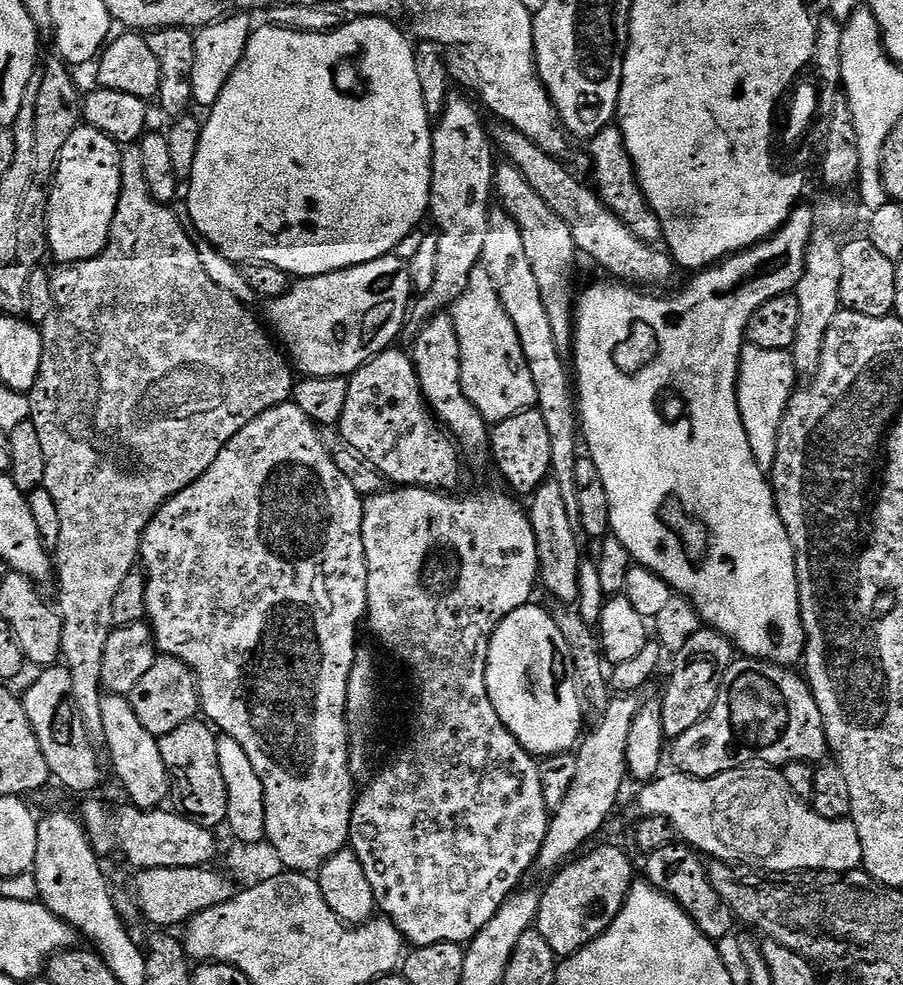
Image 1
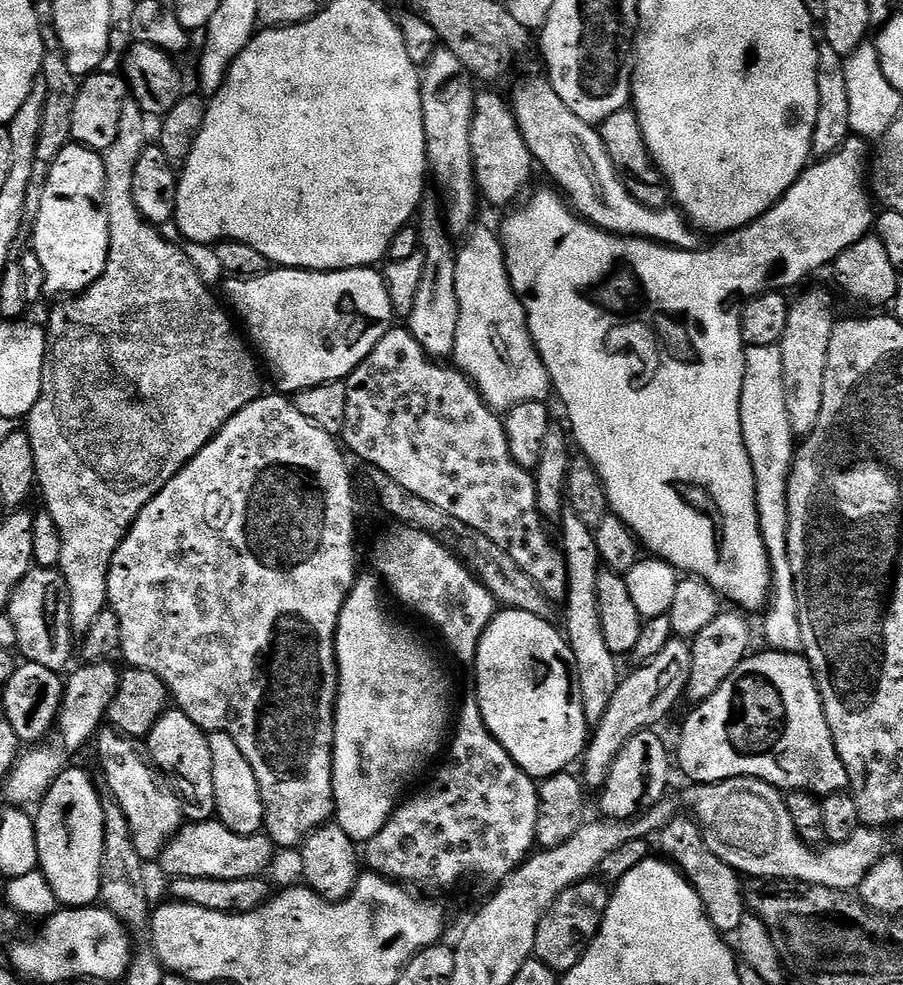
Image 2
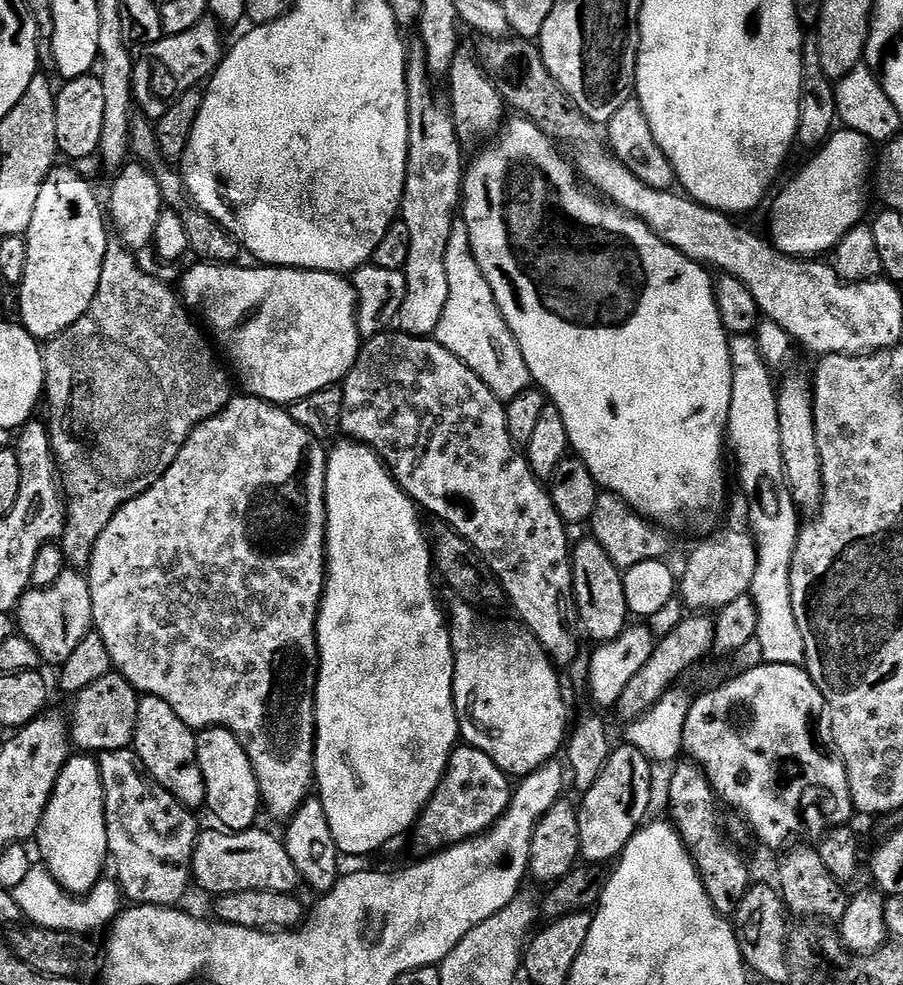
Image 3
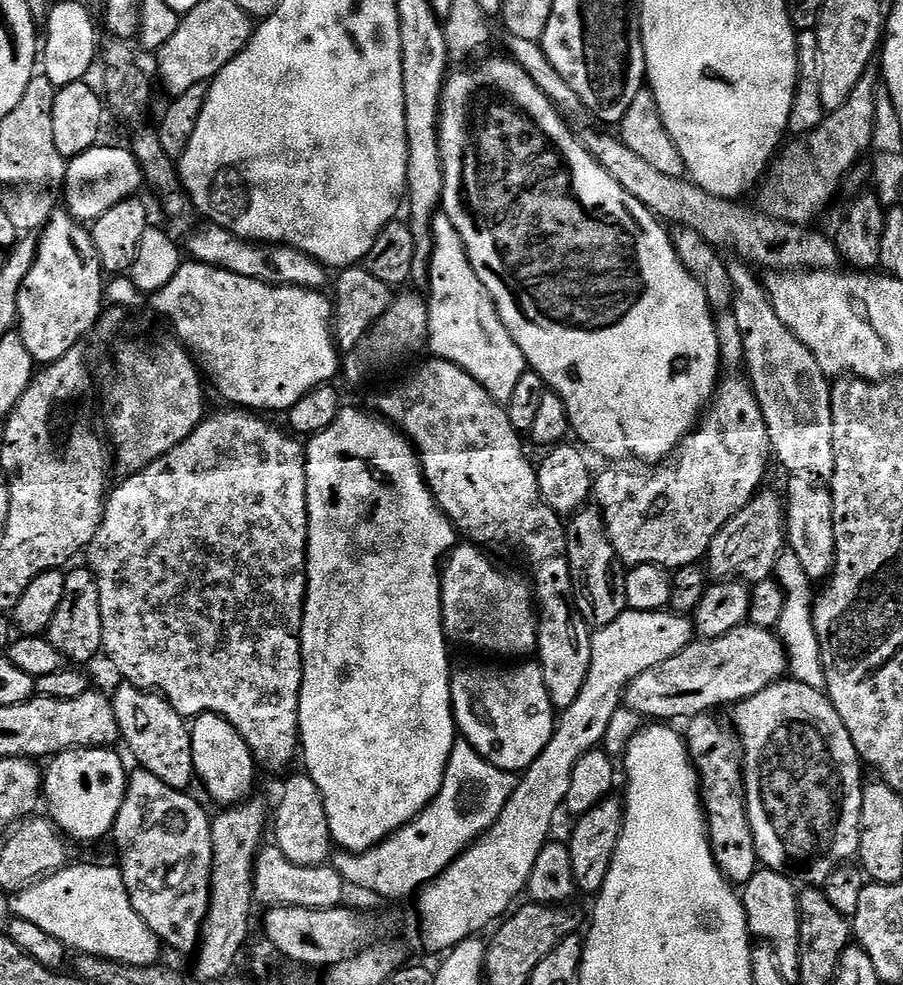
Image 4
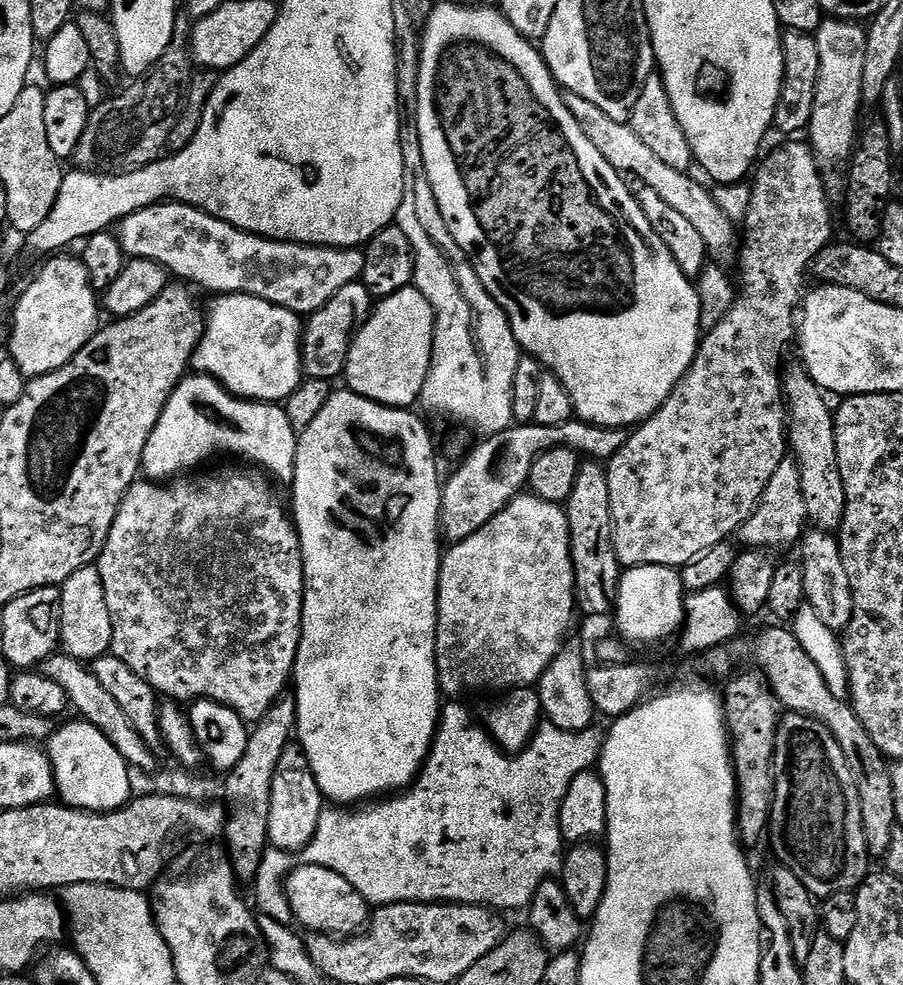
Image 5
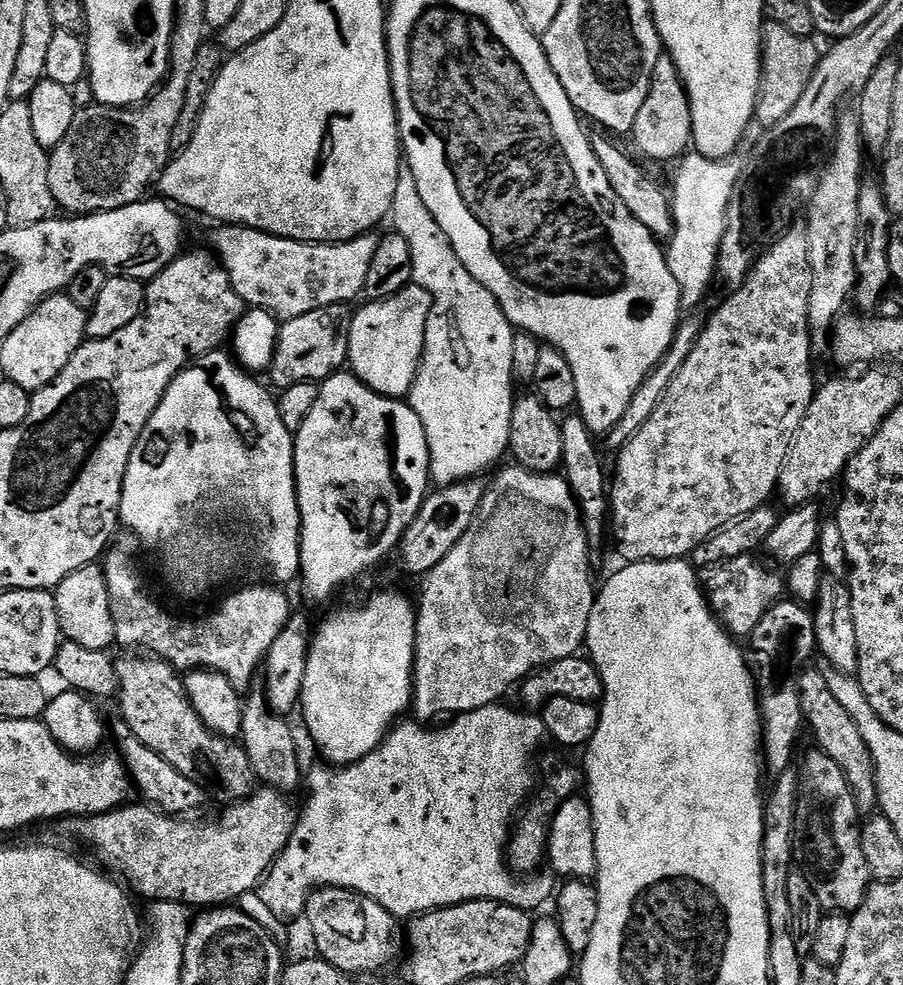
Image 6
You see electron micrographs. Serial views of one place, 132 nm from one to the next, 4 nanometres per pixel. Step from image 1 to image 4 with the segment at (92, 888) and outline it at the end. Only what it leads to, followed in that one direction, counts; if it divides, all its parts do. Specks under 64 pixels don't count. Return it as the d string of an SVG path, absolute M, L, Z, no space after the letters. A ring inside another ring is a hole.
M111 747L107 748L73 748L67 752L57 752L55 756L51 757L47 761L48 764L48 772L43 773L42 776L42 796L46 801L46 808L48 804L48 812L47 815L50 817L53 824L56 825L57 828L60 829L61 832L64 833L65 837L69 841L75 842L75 840L81 840L82 843L88 844L91 840L100 840L109 835L112 831L112 823L116 821L118 818L118 810L122 806L122 798L124 797L124 791L126 790L126 786L128 785L129 773L127 771L124 772L124 764L120 761L120 756L113 750Z

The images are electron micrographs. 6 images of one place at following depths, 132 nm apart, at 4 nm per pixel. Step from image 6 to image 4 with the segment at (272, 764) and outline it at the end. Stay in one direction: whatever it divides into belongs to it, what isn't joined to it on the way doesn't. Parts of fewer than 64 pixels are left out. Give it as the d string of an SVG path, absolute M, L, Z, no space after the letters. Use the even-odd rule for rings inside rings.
M307 774L292 776L285 782L284 789L280 792L280 805L274 808L274 832L275 828L275 847L280 848L282 854L286 854L286 858L290 858L290 862L294 862L298 866L306 866L307 868L319 868L329 863L330 857L334 852L334 845L330 834L330 826L328 825L326 806L318 786Z

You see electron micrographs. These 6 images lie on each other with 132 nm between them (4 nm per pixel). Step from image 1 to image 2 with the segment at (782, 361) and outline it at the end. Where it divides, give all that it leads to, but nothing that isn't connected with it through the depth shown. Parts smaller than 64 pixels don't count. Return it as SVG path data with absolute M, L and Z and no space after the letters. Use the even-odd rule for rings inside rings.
M758 346L745 351L740 421L746 454L750 454L750 466L756 479L756 505L762 538L768 560L772 563L770 603L763 613L764 636L768 639L769 649L799 653L804 647L802 626L798 622L796 583L788 561L788 479L798 444L790 426L790 414L786 414L786 390L782 382L782 354L779 347Z

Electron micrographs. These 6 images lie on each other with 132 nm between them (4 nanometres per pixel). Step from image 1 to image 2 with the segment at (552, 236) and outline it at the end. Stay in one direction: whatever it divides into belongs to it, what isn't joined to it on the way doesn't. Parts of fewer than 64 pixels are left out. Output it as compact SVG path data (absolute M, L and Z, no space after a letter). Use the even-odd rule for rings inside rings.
M480 90L476 93L474 122L470 126L470 150L474 154L479 195L483 199L485 196L496 208L511 209L529 191L534 161L530 146L526 146L526 138L522 138L522 130L512 112L511 103L496 92Z

